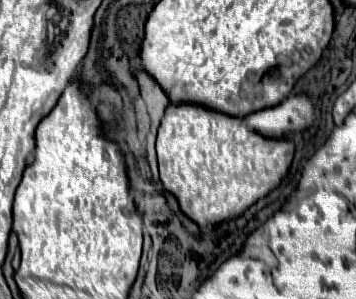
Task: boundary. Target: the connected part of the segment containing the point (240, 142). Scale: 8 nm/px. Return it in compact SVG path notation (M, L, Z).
M171 102L157 136L161 184L177 196L181 210L199 226L219 224L273 190L287 174L295 154L293 138L267 138L235 118L195 102Z

